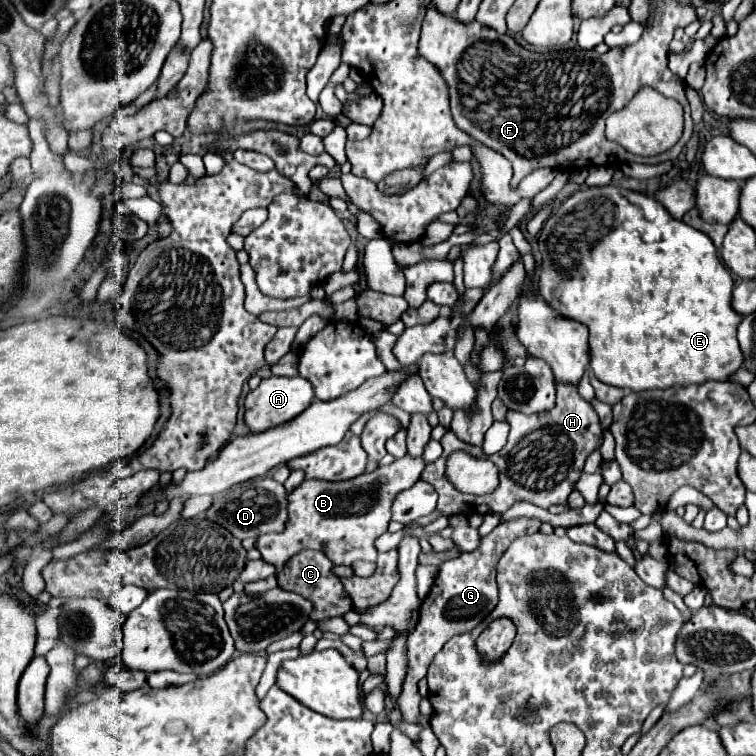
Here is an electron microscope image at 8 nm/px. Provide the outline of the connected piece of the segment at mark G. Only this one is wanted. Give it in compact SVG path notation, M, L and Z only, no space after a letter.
M518 517L518 519L510 519L500 523L490 535L486 535L482 539L482 545L476 551L470 553L462 553L458 559L446 561L436 579L434 585L428 593L428 597L424 599L422 607L420 607L420 619L416 629L408 635L406 641L406 657L408 657L408 671L406 671L406 679L402 683L402 693L400 699L396 699L398 709L402 711L402 717L408 723L416 723L420 717L420 701L422 695L418 693L416 683L426 677L428 665L434 659L434 655L442 649L442 645L464 631L472 631L486 615L490 615L490 611L496 607L498 603L498 583L496 583L496 563L500 561L500 557L504 555L504 551L508 549L508 545L522 535L530 535L530 533L538 533L540 531L542 521L540 519L532 519L532 517Z

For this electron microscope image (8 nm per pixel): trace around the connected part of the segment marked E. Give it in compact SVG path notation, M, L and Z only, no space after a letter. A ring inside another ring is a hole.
M606 185L606 187L592 187L592 189L580 189L574 195L570 195L544 223L540 237L538 237L538 249L542 253L542 265L540 265L540 295L548 299L548 305L566 319L580 321L590 329L590 349L592 349L592 371L594 375L612 387L620 389L632 389L632 391L648 391L648 389L668 389L668 387L688 387L688 385L700 385L706 381L728 381L730 375L734 375L740 365L744 363L744 355L740 355L740 345L736 339L736 327L740 325L742 315L736 315L732 311L732 275L730 271L720 263L716 255L714 243L708 239L708 235L688 227L686 223L674 219L654 197L628 191L622 187Z

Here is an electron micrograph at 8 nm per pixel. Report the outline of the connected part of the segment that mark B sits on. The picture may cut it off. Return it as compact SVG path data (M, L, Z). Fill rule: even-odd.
M402 457L396 459L392 465L388 467L378 467L372 473L364 473L358 475L350 481L302 481L300 487L296 487L292 493L288 493L288 523L284 533L268 533L268 535L260 535L256 541L258 551L262 553L262 559L266 559L268 563L276 565L276 571L282 569L284 561L290 559L292 555L300 553L302 549L318 549L324 551L324 555L328 555L328 559L334 565L350 565L358 559L366 559L366 561L376 561L376 539L386 533L391 521L392 499L396 493L400 493L402 489L412 487L420 475L424 471L424 461L422 457L414 459L414 457ZM348 527L352 529L350 533L354 533L354 539L348 539Z

